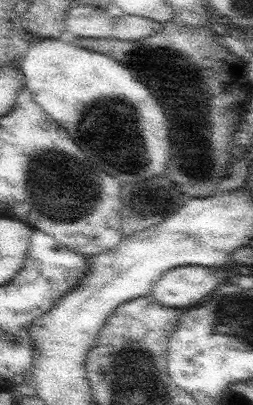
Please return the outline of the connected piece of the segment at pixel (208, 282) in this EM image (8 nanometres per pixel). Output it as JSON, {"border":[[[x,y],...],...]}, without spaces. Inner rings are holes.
{"border":[[[186,265],[164,273],[154,283],[150,295],[168,309],[190,309],[194,305],[200,305],[222,283],[226,283],[226,279],[220,269]]]}

